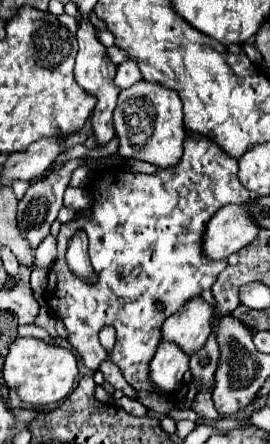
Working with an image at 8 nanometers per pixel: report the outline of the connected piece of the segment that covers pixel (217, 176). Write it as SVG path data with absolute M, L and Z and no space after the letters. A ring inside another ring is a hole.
M188 133L186 141L184 141L184 155L182 155L182 161L180 161L180 165L176 165L174 169L158 169L158 171L152 173L152 175L114 171L114 173L110 173L110 175L98 179L96 183L92 183L90 191L100 193L100 195L94 199L92 219L90 219L90 221L80 219L80 221L70 221L70 223L62 225L62 229L60 229L60 233L58 233L58 237L56 237L56 239L58 239L58 257L56 257L56 261L52 263L50 271L48 271L48 285L46 285L46 293L44 293L44 297L46 297L46 301L48 301L48 307L54 311L56 317L62 317L62 321L64 321L64 325L66 325L66 331L68 331L68 343L78 351L82 363L84 363L88 369L94 369L94 371L96 371L98 365L100 365L106 357L110 357L110 359L120 367L120 371L122 371L122 375L124 375L124 379L128 381L130 387L134 387L136 391L154 393L154 391L152 391L152 383L148 383L148 363L152 361L152 357L154 357L154 353L156 353L156 347L158 347L158 341L160 341L160 327L162 327L164 319L168 319L174 311L178 311L190 297L200 295L202 291L210 289L212 283L216 281L216 277L220 275L220 271L226 267L226 261L208 261L208 259L204 257L204 253L202 253L202 235L204 235L204 229L206 229L208 219L210 219L220 207L224 207L224 205L228 205L228 203L244 203L246 199L250 199L250 193L248 193L246 187L238 181L236 173L238 173L238 161L236 161L236 159L228 157L228 155L226 155L218 145L214 145L210 139ZM78 229L84 229L84 231L88 233L88 239L90 239L88 253L90 253L90 261L92 261L94 273L98 275L98 279L96 279L94 283L88 283L86 279L76 277L76 275L68 269L68 265L66 265L66 261L64 261L64 253L66 253L68 241L70 241L70 237L72 237ZM108 325L116 329L116 345L114 345L112 353L106 353L104 347L100 345L100 339L98 339L100 329L102 329L102 327L108 327Z

